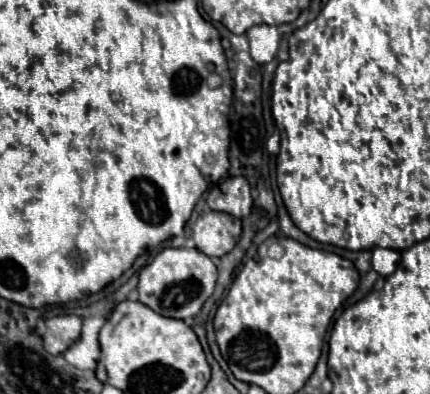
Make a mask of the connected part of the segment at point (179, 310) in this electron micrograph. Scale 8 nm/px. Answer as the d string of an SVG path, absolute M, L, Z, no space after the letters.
M163 249L139 273L139 301L163 317L191 321L211 297L217 281L217 267L197 249Z

